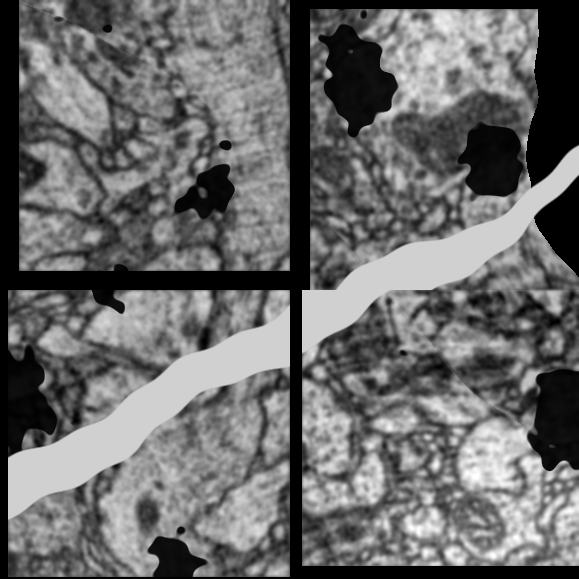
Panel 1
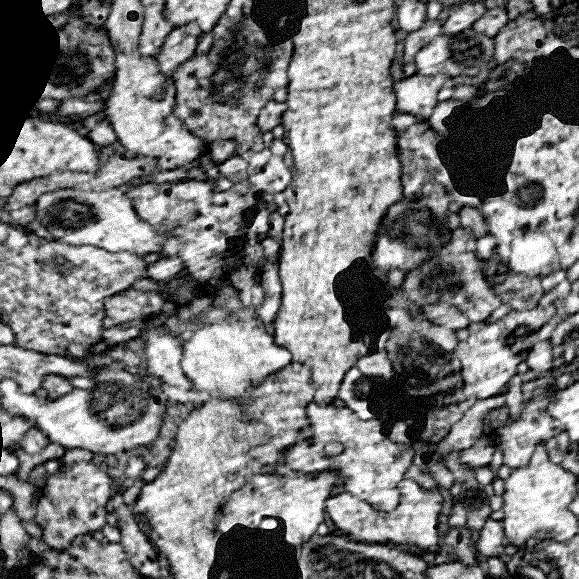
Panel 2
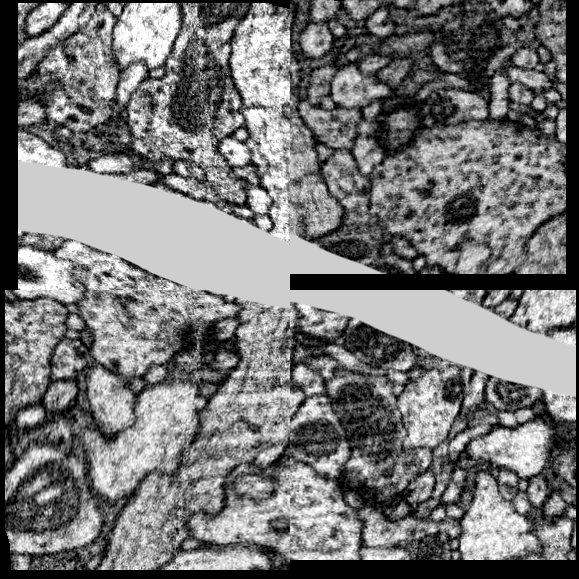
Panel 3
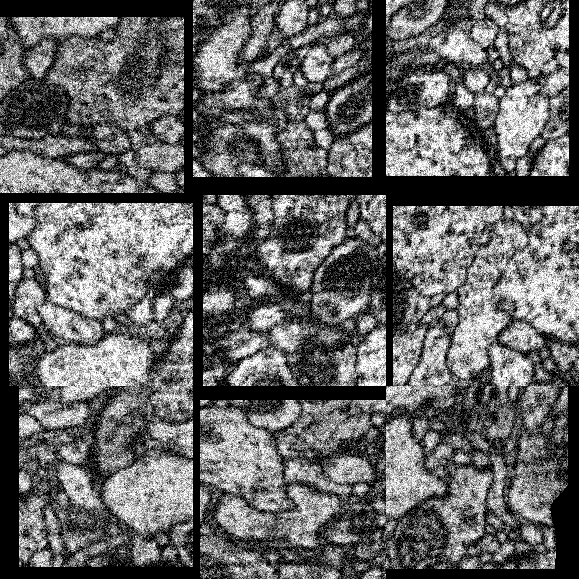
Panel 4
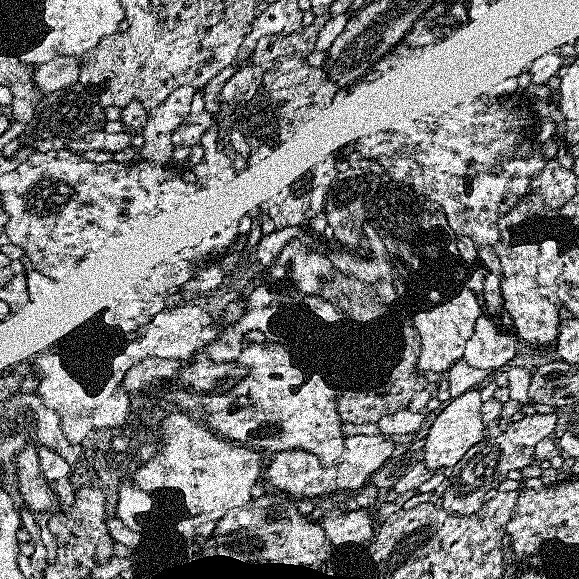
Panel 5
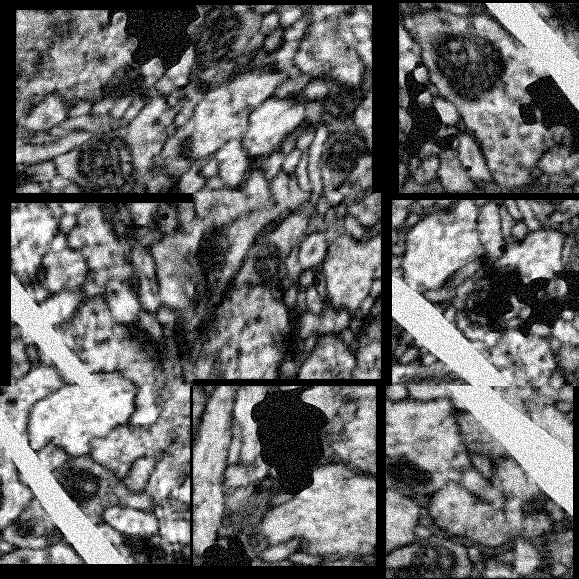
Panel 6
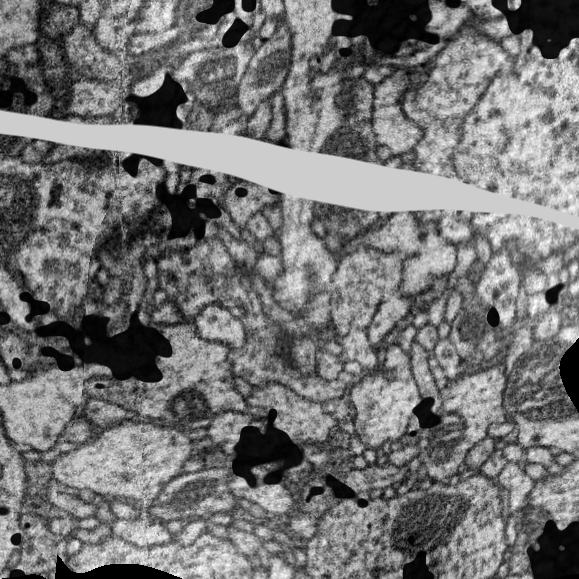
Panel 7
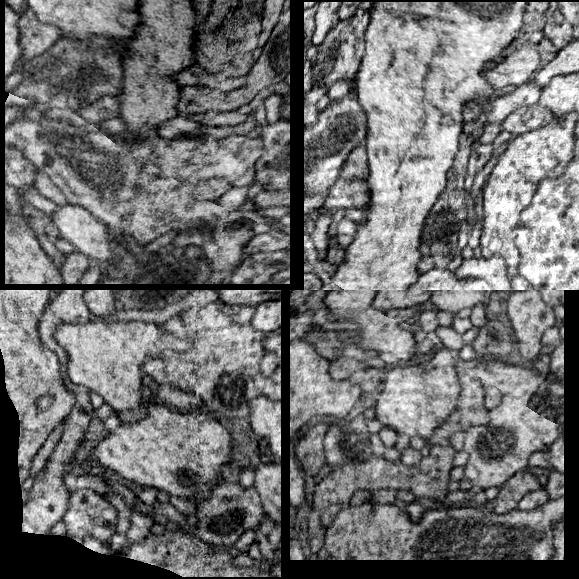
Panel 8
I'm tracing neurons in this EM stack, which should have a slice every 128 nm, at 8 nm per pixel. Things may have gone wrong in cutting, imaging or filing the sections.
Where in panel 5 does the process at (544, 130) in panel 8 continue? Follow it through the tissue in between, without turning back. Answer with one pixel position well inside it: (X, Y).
(535, 317)

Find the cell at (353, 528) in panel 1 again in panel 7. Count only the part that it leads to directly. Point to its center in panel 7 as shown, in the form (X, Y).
(192, 494)

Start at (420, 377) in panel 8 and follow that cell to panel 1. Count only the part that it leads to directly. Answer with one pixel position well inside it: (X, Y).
(486, 461)

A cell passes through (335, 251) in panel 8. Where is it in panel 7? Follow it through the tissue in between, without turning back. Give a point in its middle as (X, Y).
(269, 267)

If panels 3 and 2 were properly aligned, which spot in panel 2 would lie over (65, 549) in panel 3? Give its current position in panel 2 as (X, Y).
(132, 450)

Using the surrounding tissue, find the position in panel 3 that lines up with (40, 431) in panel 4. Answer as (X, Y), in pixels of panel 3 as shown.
(67, 553)

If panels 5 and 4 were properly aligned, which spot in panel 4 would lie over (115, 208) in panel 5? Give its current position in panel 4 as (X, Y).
(116, 211)

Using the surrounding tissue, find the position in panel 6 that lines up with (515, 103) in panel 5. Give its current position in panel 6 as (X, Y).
(294, 287)

